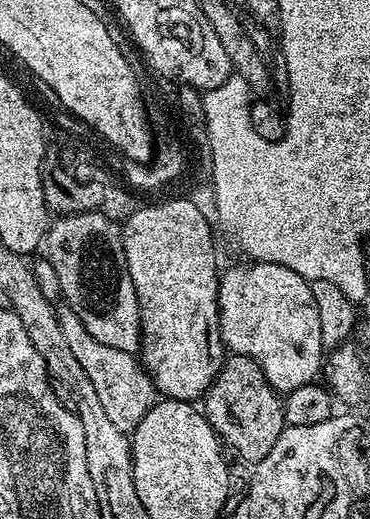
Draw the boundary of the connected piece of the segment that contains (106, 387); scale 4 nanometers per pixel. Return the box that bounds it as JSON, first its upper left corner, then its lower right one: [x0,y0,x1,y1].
[55,302,158,433]

